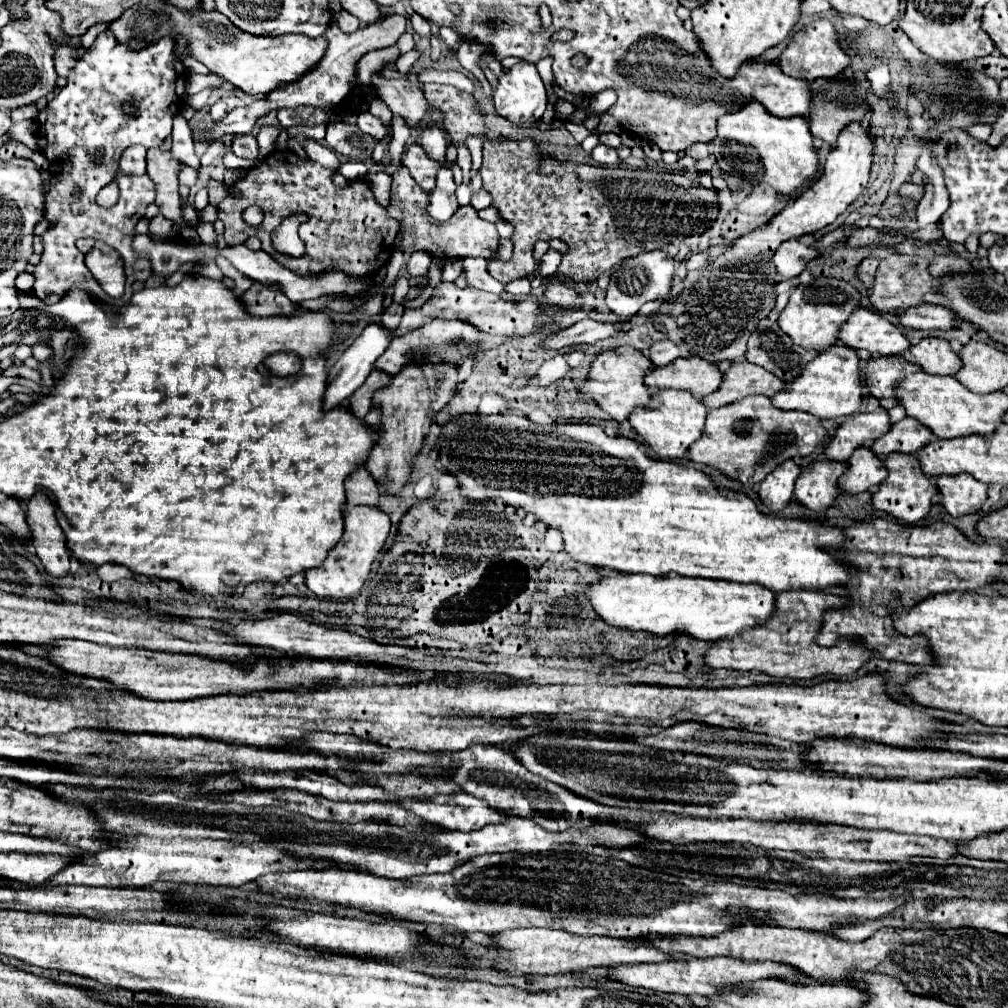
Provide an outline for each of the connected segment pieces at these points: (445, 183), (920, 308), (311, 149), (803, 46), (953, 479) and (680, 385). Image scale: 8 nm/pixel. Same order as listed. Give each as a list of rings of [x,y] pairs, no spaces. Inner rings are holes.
[[[440,168],[438,176],[436,176],[436,188],[430,192],[428,214],[440,222],[450,220],[450,216],[458,210],[454,192],[456,192],[456,184],[454,184],[450,168]]]
[[[918,304],[914,308],[908,308],[906,312],[900,314],[900,322],[906,328],[916,328],[916,330],[952,330],[960,322],[954,312],[950,312],[944,306],[936,304]]]
[[[306,140],[306,142],[304,142],[304,150],[306,150],[306,154],[308,154],[310,160],[314,160],[314,162],[326,166],[326,168],[340,170],[340,166],[342,166],[342,162],[338,160],[338,156],[336,156],[330,148],[320,146],[320,144],[314,142],[314,140]]]
[[[818,18],[792,36],[790,44],[780,54],[780,66],[782,66],[782,72],[792,78],[802,78],[802,80],[834,78],[846,66],[850,66],[850,56],[842,48],[842,40],[838,38],[838,32],[834,30],[832,22],[828,18]]]
[[[952,474],[952,476],[938,476],[936,486],[942,494],[942,504],[952,516],[966,516],[980,512],[982,504],[986,502],[988,486],[974,480],[966,474]]]
[[[698,356],[676,358],[664,368],[654,368],[644,384],[650,390],[690,390],[696,398],[704,398],[720,388],[724,372],[716,364],[702,360]]]

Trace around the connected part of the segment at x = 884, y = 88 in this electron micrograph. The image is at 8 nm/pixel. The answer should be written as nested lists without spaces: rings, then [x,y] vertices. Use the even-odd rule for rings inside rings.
[[[880,64],[880,66],[876,66],[874,70],[870,70],[868,74],[868,82],[872,84],[872,90],[878,94],[878,96],[888,96],[888,98],[892,98],[892,94],[888,92],[888,86],[890,86],[890,70],[888,70],[888,66],[886,64]]]

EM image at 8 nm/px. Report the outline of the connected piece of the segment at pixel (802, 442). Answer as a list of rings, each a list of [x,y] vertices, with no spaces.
[[[748,396],[740,402],[710,410],[702,438],[690,446],[688,454],[694,462],[710,464],[730,478],[738,478],[746,486],[756,486],[782,460],[808,456],[818,448],[818,444],[822,444],[822,440],[826,442],[828,436],[822,420],[816,416],[774,408],[768,396]]]

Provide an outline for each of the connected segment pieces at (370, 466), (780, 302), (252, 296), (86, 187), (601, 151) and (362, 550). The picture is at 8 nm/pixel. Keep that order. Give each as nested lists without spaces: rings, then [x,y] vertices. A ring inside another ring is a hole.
[[[420,364],[408,366],[396,374],[388,386],[374,394],[374,406],[382,408],[380,438],[366,460],[366,470],[376,484],[388,492],[398,494],[406,486],[414,468],[414,458],[420,454],[424,436],[428,436],[432,418],[448,404],[456,394],[456,366],[452,364]]]
[[[789,280],[780,281],[774,286],[777,291],[775,312],[779,315],[789,301],[793,286]]]
[[[252,284],[250,290],[242,294],[242,300],[246,304],[246,310],[254,316],[288,316],[296,310],[296,304],[286,300],[286,296],[282,296],[282,290],[272,284]]]
[[[102,32],[94,46],[84,52],[76,60],[76,66],[68,74],[68,84],[60,88],[56,98],[48,102],[46,110],[36,116],[36,140],[38,146],[42,148],[44,156],[50,160],[50,172],[52,172],[52,186],[46,194],[46,214],[44,218],[52,222],[50,230],[42,234],[44,242],[44,252],[42,252],[42,262],[36,266],[34,276],[36,282],[32,286],[34,296],[42,298],[46,304],[58,302],[64,292],[70,288],[82,288],[102,300],[108,300],[106,294],[102,294],[102,288],[98,280],[90,274],[88,266],[83,260],[83,254],[75,246],[78,238],[96,238],[96,240],[106,240],[108,246],[112,246],[124,262],[126,270],[126,298],[132,294],[132,282],[136,280],[146,280],[150,276],[150,262],[146,256],[138,256],[130,242],[134,238],[134,226],[140,218],[144,218],[144,210],[150,202],[154,202],[156,188],[150,178],[132,178],[132,176],[118,176],[118,160],[120,154],[132,146],[132,144],[142,144],[142,146],[158,146],[164,142],[164,138],[170,136],[172,132],[172,120],[176,114],[180,114],[182,106],[186,100],[186,68],[182,66],[180,60],[174,60],[174,38],[164,36],[158,40],[158,44],[150,44],[150,48],[142,48],[134,52],[132,48],[120,44],[110,32]],[[126,104],[134,104],[138,108],[138,116],[130,116],[126,112]],[[114,180],[118,182],[120,188],[120,198],[118,204],[112,208],[102,208],[96,204],[96,194]]]
[[[598,144],[594,150],[592,150],[592,158],[598,162],[598,164],[604,164],[604,166],[612,166],[612,164],[620,164],[620,158],[618,158],[618,152],[610,146],[604,146],[604,144]]]
[[[356,506],[348,512],[344,512],[344,536],[342,540],[330,550],[328,558],[320,568],[312,568],[306,572],[306,586],[310,592],[314,592],[318,598],[330,598],[330,600],[344,600],[354,594],[358,594],[370,576],[372,562],[380,554],[388,532],[390,532],[390,516],[378,508],[372,506]]]

